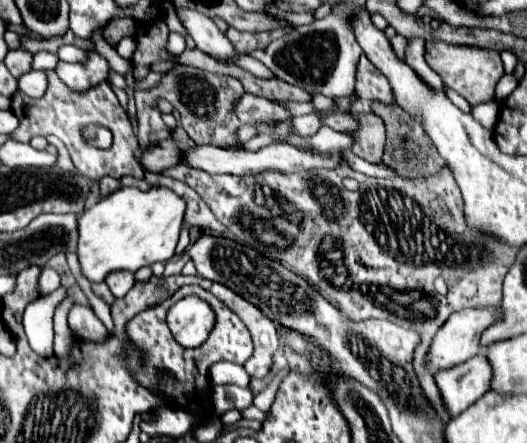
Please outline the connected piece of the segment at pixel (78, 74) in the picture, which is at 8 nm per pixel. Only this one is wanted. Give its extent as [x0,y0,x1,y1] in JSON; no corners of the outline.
[56,50,110,90]

